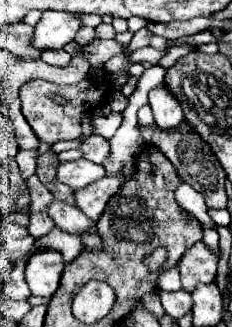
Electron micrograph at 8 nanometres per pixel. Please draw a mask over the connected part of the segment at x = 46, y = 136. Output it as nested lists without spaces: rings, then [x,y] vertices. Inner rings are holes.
[[[103,66],[97,68],[99,70],[99,80],[95,86],[87,86],[85,82],[81,84],[73,84],[73,86],[57,86],[53,82],[45,82],[45,80],[29,80],[27,84],[21,86],[19,90],[19,98],[23,104],[23,116],[27,118],[29,126],[33,128],[37,138],[41,142],[47,144],[55,144],[55,142],[74,140],[81,136],[81,118],[85,110],[97,108],[106,102],[106,96],[110,95],[109,88],[105,82],[105,70]],[[53,96],[65,96],[65,104],[53,102]]]

